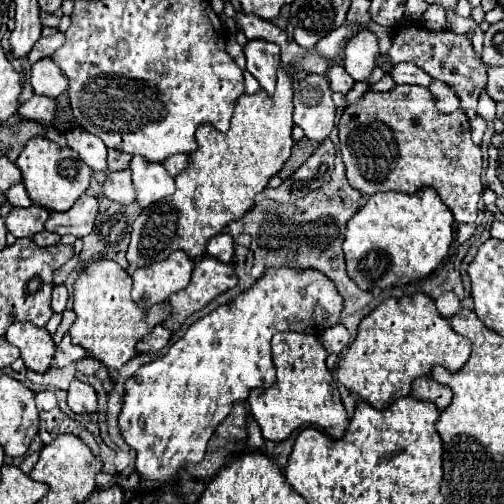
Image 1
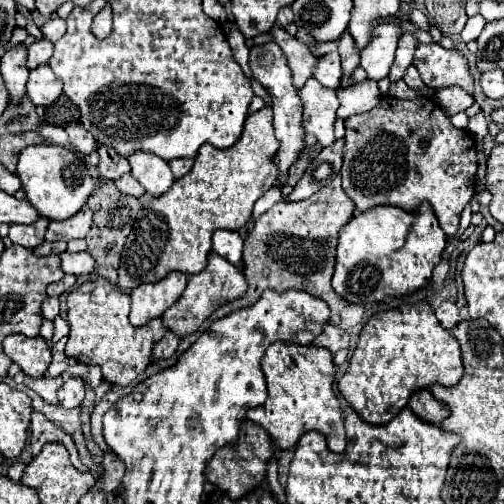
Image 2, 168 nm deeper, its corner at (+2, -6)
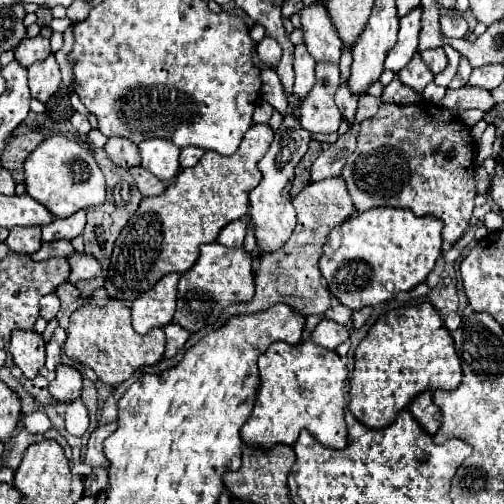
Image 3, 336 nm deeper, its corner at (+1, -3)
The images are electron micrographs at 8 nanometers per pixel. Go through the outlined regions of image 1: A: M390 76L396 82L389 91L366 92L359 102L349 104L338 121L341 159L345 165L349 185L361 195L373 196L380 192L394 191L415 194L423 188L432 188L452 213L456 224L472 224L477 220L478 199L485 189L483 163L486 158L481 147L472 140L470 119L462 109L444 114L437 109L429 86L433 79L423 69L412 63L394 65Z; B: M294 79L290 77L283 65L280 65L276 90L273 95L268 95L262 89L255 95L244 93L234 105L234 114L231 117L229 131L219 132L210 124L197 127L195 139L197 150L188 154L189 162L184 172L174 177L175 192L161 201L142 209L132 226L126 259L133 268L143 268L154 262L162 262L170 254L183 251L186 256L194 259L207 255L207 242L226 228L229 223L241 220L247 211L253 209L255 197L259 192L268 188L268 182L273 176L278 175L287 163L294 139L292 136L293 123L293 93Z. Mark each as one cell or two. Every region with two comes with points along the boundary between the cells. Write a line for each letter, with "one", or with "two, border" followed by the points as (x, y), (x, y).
A: two, border (396, 85), (410, 83), (428, 87)
B: one

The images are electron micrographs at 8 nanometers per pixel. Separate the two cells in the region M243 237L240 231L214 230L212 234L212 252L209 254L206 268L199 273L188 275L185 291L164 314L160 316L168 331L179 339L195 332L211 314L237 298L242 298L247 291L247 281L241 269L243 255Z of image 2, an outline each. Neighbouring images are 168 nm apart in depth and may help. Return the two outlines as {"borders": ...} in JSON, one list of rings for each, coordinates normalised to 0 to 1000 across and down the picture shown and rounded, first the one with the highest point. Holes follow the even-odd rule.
{"borders":[[[[425,456],[421,464],[421,500],[435,504],[464,528],[480,526],[482,470],[476,458]]],[[[419,500],[411,518],[409,532],[395,542],[373,546],[371,569],[367,577],[345,599],[325,623],[317,627],[323,643],[333,657],[343,659],[355,673],[387,659],[399,643],[411,635],[419,623],[470,591],[480,591],[490,577],[490,558],[482,550],[478,528],[464,528],[438,512],[435,504]]]]}

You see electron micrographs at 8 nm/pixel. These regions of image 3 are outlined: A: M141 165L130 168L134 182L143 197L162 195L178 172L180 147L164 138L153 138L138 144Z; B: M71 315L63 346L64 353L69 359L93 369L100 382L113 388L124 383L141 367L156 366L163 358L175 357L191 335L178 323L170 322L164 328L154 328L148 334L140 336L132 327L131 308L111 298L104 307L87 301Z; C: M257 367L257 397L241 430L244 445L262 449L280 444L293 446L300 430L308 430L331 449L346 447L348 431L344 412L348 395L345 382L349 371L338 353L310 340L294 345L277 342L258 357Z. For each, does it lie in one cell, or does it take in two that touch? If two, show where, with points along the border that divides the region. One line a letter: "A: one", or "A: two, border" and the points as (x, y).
A: two, border (140, 165), (154, 175), (168, 184)
B: two, border (163, 328), (165, 339), (164, 357)
C: one

